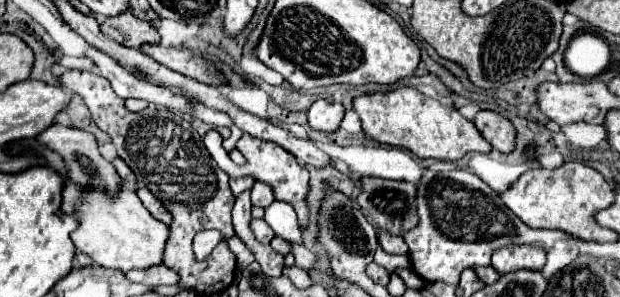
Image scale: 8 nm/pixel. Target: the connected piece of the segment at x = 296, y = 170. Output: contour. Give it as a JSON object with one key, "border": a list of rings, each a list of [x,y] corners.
{"border":[[[208,131],[203,142],[218,167],[225,171],[230,178],[253,177],[255,181],[267,183],[273,189],[275,201],[285,201],[285,203],[293,205],[293,209],[297,213],[297,219],[299,219],[299,229],[301,231],[307,229],[307,225],[309,225],[309,205],[307,205],[309,171],[303,165],[299,165],[297,159],[291,157],[291,153],[287,153],[283,147],[279,147],[275,143],[259,141],[259,139],[253,139],[251,135],[243,133],[243,137],[237,141],[237,149],[245,155],[247,163],[245,165],[236,165],[224,150],[222,146],[223,138],[217,131]]]}

